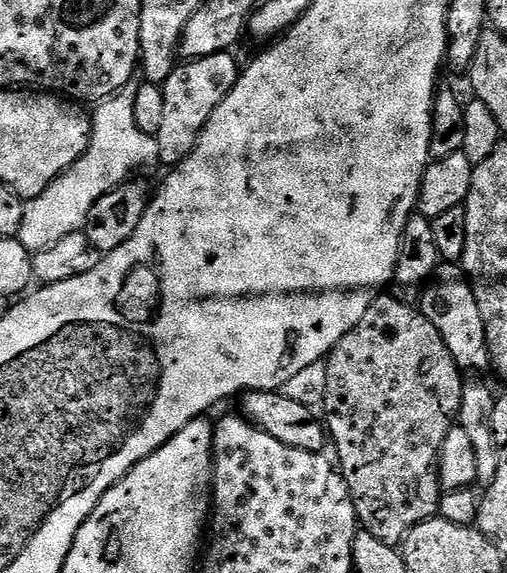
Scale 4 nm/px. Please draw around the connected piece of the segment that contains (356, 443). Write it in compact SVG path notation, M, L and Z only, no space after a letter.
M381 293L374 299L369 305L369 309L365 309L365 317L361 317L361 321L357 321L357 325L353 325L353 329L349 329L349 333L345 333L345 337L341 337L341 341L337 341L335 348L327 354L325 362L327 365L325 369L326 386L321 404L321 419L325 424L330 442L332 444L335 442L336 456L334 455L334 458L337 460L337 466L343 475L345 485L349 489L349 497L353 501L358 526L362 530L373 533L373 537L377 537L377 541L385 541L385 545L398 548L404 537L414 527L421 525L421 521L438 516L441 494L439 454L441 453L441 445L445 443L445 437L449 435L451 428L456 426L459 418L461 393L465 382L464 372L453 361L449 349L445 349L445 341L441 341L441 333L437 333L437 329L433 329L433 325L424 317L418 306L397 301L394 294L391 293Z

